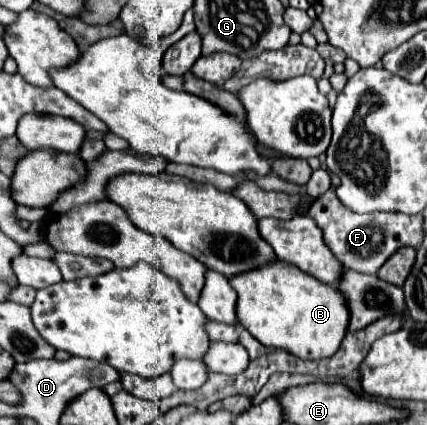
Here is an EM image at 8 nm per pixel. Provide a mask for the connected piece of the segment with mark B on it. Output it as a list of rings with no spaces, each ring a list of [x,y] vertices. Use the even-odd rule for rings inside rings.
[[[273,260],[273,264],[253,272],[241,272],[241,276],[231,278],[231,286],[237,292],[237,322],[263,346],[283,348],[309,360],[333,356],[341,346],[349,324],[349,308],[335,286],[327,286],[283,260]]]

